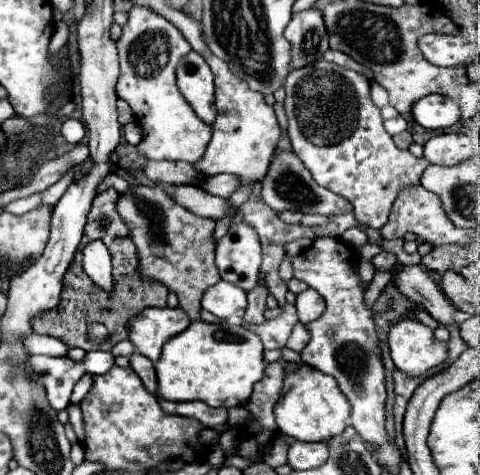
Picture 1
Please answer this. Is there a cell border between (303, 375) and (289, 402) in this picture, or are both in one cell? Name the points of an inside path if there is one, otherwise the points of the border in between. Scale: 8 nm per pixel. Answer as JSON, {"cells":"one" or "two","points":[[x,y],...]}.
{"cells":"one","points":[[299,388]]}

